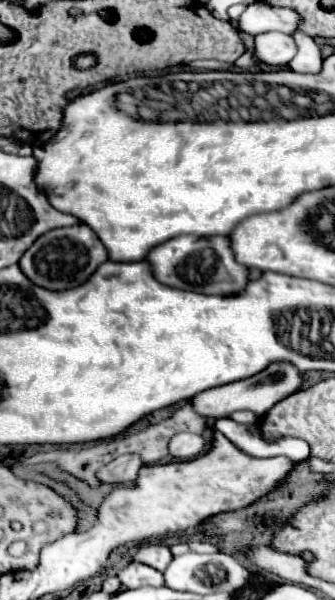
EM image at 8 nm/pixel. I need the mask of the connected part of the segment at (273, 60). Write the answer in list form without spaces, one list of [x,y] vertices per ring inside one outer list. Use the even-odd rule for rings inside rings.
[[[264,32],[256,36],[256,56],[270,66],[286,66],[296,54],[296,42],[290,34]]]

